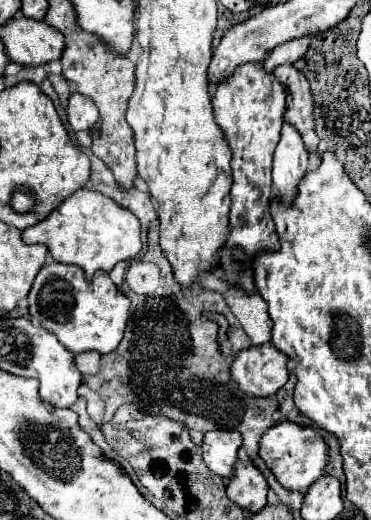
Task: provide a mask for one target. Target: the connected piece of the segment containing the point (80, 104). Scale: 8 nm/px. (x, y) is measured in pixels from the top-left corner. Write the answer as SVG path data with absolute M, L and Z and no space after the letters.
M74 92L70 96L70 104L68 104L66 112L68 112L68 124L76 132L90 130L94 126L94 122L98 120L98 108L94 106L94 102L78 92Z

